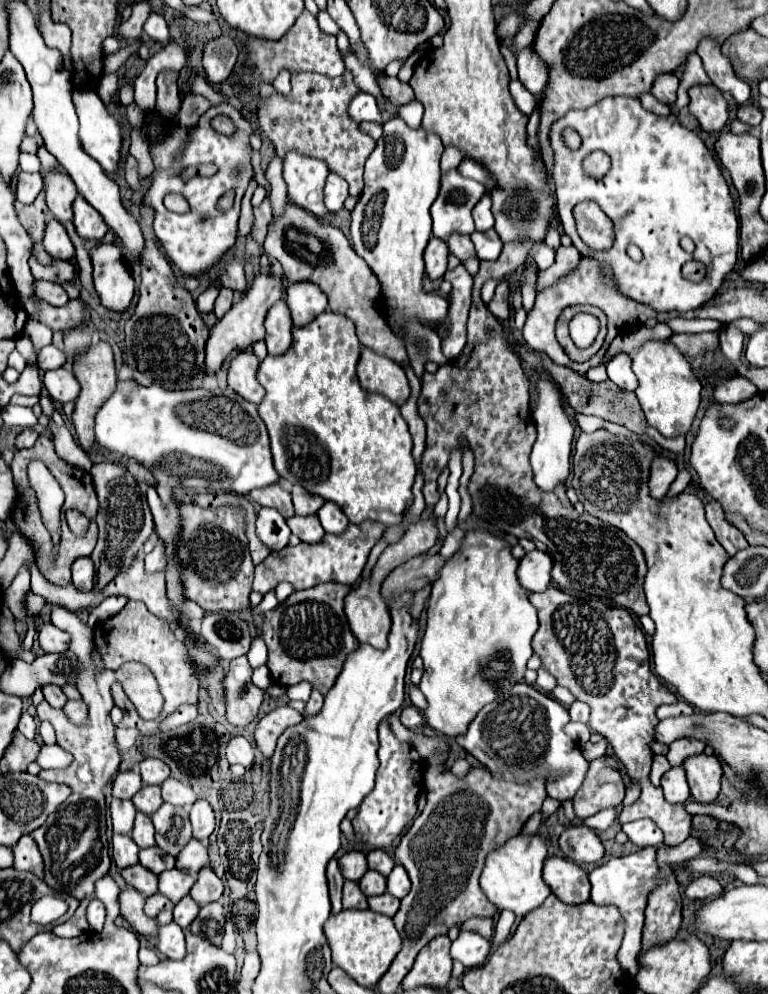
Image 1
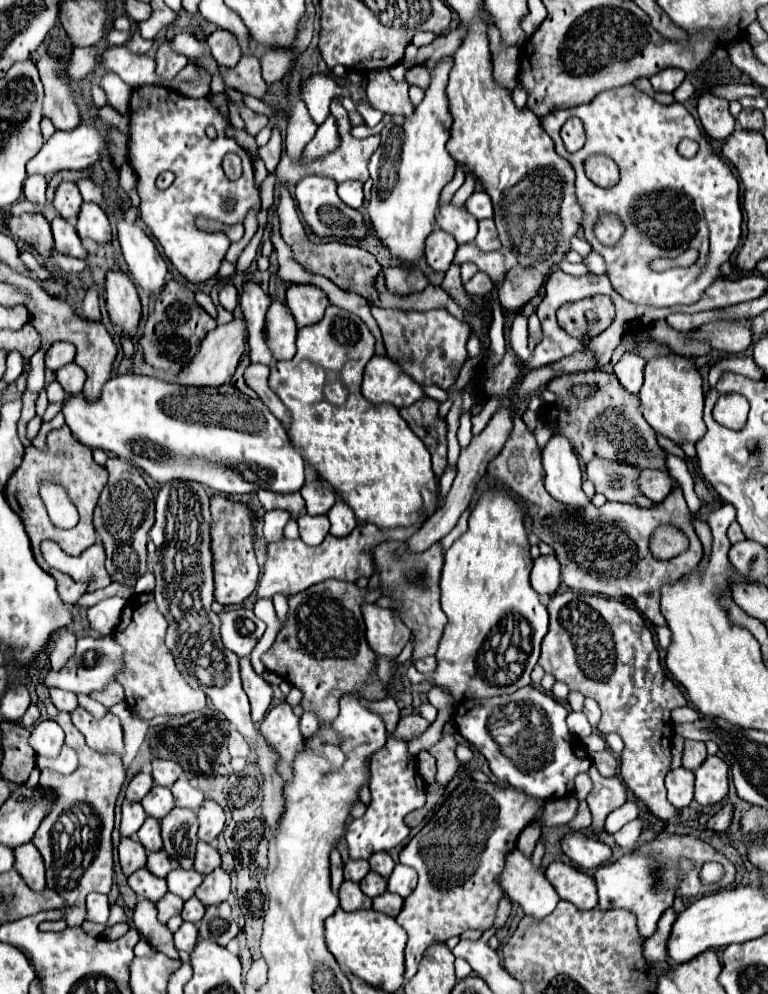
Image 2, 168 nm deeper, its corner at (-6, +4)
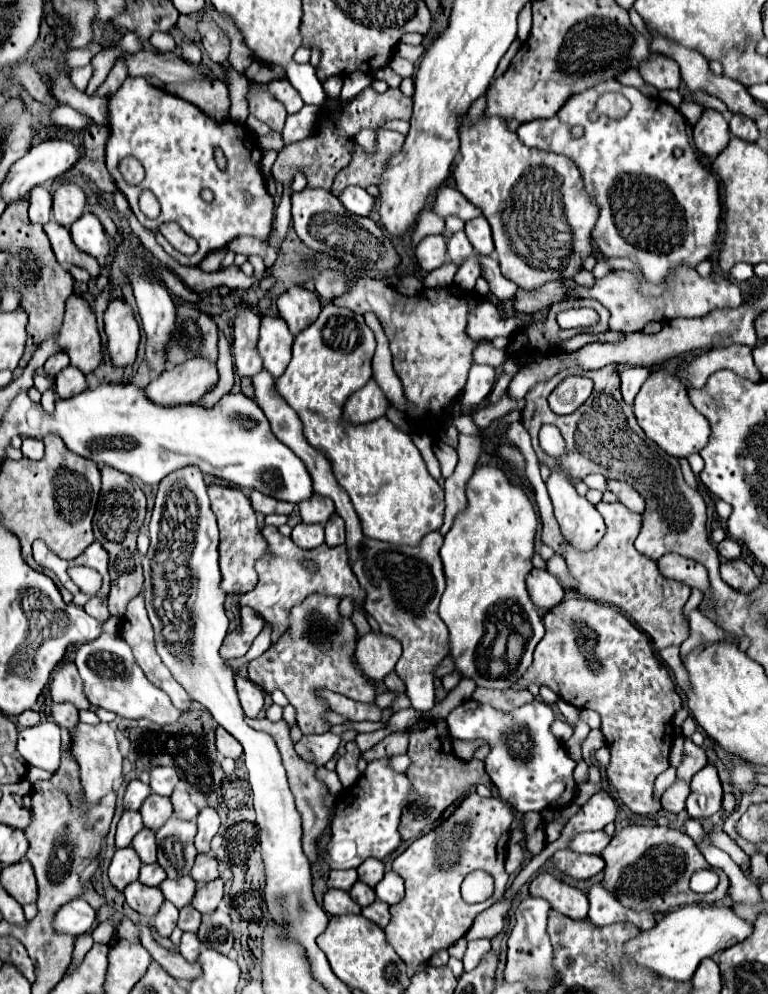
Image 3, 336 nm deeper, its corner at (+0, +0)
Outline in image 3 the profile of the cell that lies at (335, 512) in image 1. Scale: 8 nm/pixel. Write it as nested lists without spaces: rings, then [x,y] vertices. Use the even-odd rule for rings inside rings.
[[[333,513],[331,519],[325,523],[325,543],[329,547],[345,543],[345,523],[337,513]]]

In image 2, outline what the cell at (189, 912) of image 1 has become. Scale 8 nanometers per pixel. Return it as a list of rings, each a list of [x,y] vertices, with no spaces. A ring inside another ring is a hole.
[[[191,897],[189,901],[185,901],[185,907],[183,907],[183,921],[191,921],[191,923],[199,923],[205,915],[205,905],[197,899],[197,897]]]

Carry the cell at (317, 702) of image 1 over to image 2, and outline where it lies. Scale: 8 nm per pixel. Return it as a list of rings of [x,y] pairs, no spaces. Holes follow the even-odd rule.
[[[303,713],[301,717],[301,733],[305,739],[311,739],[319,731],[319,721],[313,713]]]

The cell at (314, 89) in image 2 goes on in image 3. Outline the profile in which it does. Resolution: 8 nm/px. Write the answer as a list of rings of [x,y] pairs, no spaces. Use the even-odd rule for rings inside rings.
[[[303,107],[299,113],[287,117],[285,129],[283,129],[283,133],[281,133],[285,145],[295,143],[295,141],[303,141],[303,139],[307,139],[307,137],[313,133],[313,129],[315,129],[315,125],[317,125],[319,113],[309,113],[311,109],[319,111],[319,107]]]

